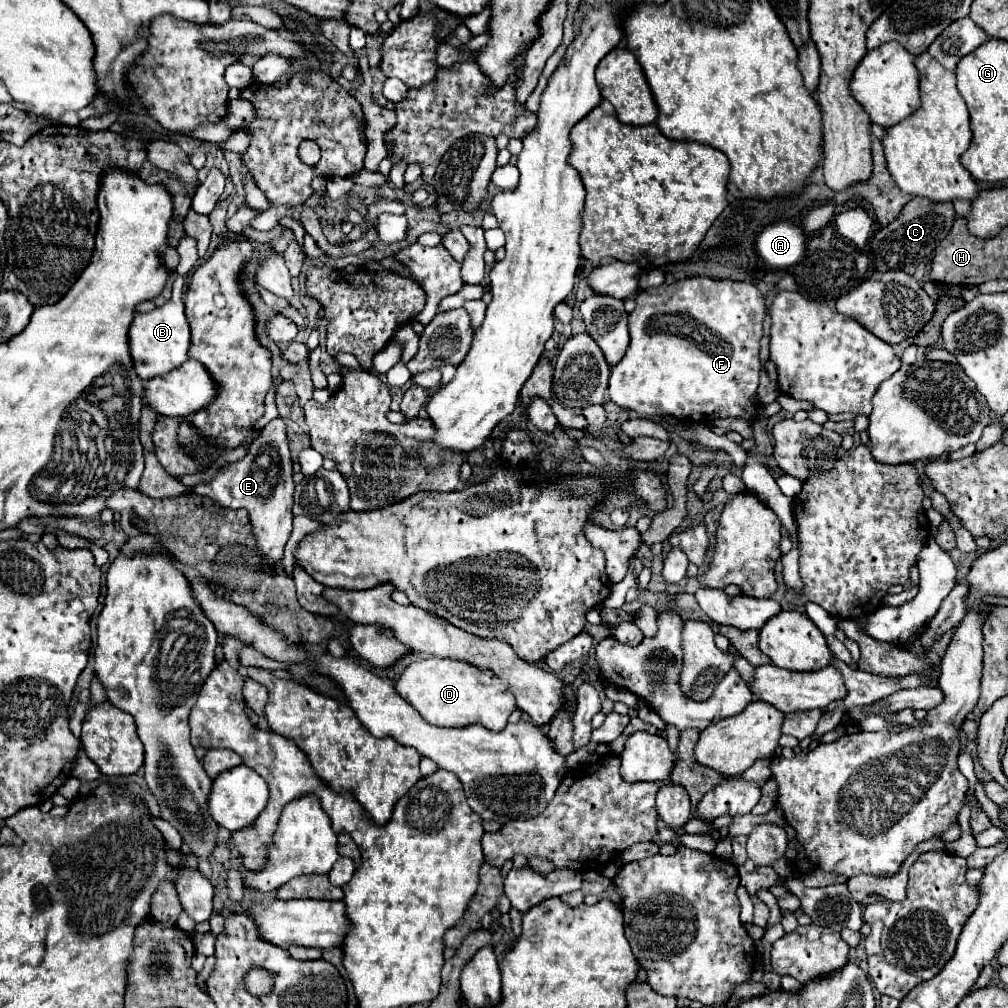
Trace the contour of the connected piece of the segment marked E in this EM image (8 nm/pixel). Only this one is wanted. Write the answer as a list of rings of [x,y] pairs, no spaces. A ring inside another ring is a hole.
[[[283,418],[271,420],[257,440],[251,444],[247,456],[235,466],[225,466],[219,474],[191,488],[191,492],[209,496],[223,508],[245,508],[249,512],[251,534],[257,540],[257,552],[267,560],[267,566],[273,570],[283,560],[283,548],[291,534],[291,508],[293,508],[293,462],[287,444],[285,422]]]

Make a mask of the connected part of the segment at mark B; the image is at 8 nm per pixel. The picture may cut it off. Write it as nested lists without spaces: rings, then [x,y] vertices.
[[[173,288],[171,300],[151,312],[135,312],[135,318],[129,326],[129,350],[135,372],[139,378],[149,380],[153,376],[163,376],[171,372],[175,366],[181,366],[187,360],[189,352],[189,324],[183,312],[183,292],[181,288]]]

